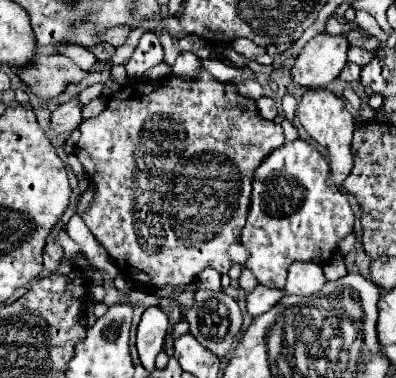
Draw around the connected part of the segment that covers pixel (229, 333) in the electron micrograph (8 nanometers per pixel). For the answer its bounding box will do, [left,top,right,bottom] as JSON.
[186,288,242,358]

